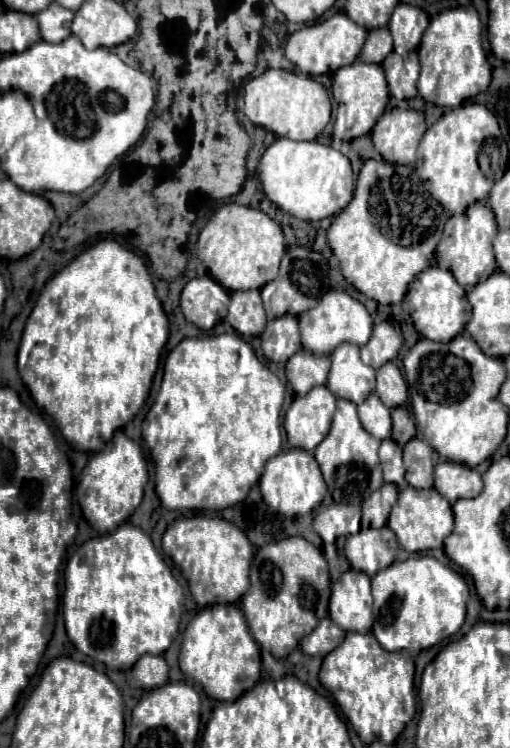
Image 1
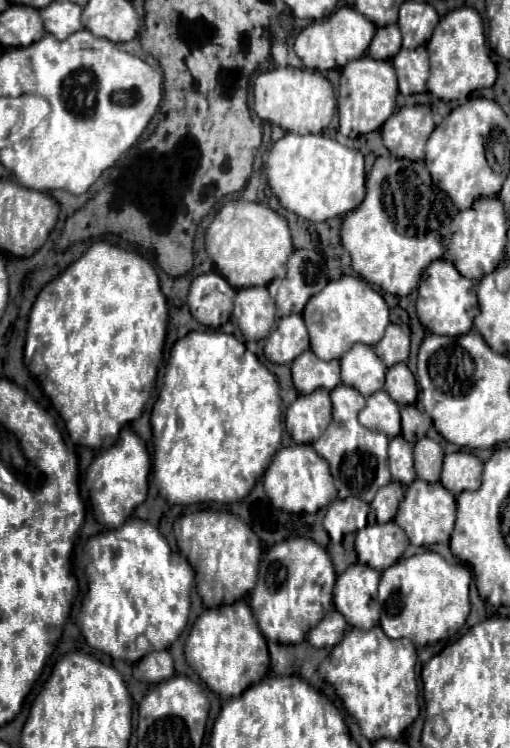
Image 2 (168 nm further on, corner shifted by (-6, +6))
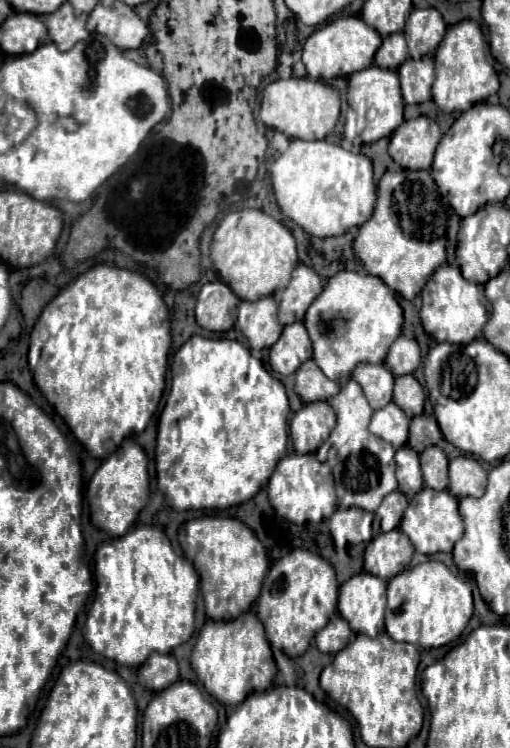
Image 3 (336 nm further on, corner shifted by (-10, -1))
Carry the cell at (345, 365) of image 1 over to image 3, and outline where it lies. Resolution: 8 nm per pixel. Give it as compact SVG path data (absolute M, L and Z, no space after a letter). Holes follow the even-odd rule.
M358 363L356 369L352 371L352 379L356 383L360 383L372 409L380 409L392 401L394 375L390 375L390 371L386 371L386 367L382 363L378 363L378 365Z

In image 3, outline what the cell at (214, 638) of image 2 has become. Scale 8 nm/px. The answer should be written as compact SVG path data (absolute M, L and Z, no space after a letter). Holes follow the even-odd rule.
M250 611L232 621L208 619L198 633L190 665L198 679L204 683L206 691L224 705L238 705L246 699L250 691L268 689L277 672L264 627Z

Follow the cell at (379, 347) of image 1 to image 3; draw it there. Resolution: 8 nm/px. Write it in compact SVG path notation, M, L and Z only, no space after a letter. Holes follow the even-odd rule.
M400 335L392 343L384 365L396 377L406 375L406 373L414 373L414 369L420 365L420 347L418 347L418 343Z

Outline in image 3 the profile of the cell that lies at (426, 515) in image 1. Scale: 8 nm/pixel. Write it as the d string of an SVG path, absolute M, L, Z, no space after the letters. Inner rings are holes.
M424 487L410 501L410 505L402 517L400 529L410 537L414 549L420 553L432 555L438 551L444 551L444 553L452 551L454 543L464 533L464 521L458 513L458 499L454 499L454 495L450 495L450 491L434 491L434 489Z

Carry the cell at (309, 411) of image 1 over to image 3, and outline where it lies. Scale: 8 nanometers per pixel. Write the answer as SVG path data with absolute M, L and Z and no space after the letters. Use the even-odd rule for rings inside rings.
M326 401L302 405L290 421L290 437L296 453L314 453L328 439L334 423L334 409Z

